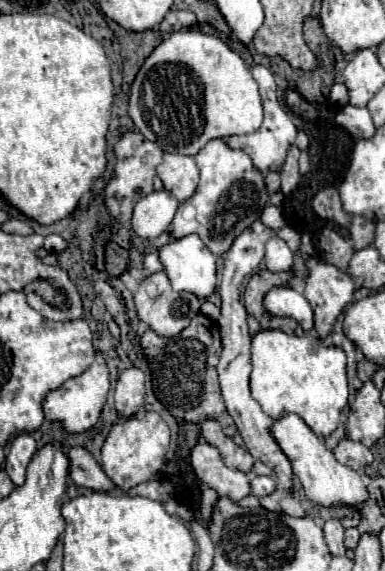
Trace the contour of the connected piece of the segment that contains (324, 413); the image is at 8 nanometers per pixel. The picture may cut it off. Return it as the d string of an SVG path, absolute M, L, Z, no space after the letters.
M280 329L258 331L252 337L252 375L250 389L254 399L272 419L282 417L284 413L296 413L304 423L318 435L328 437L340 421L340 413L348 403L348 377L346 377L346 353L340 347L326 347L320 337L310 335L288 335Z

